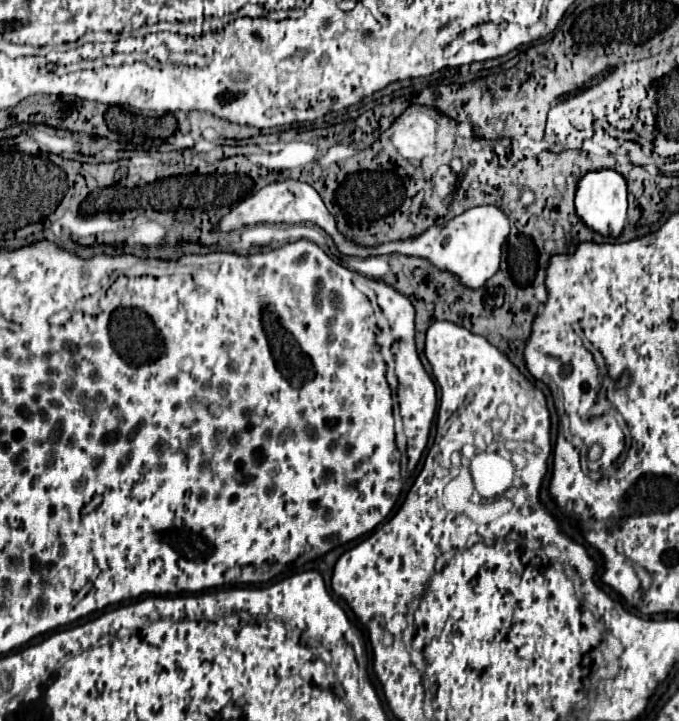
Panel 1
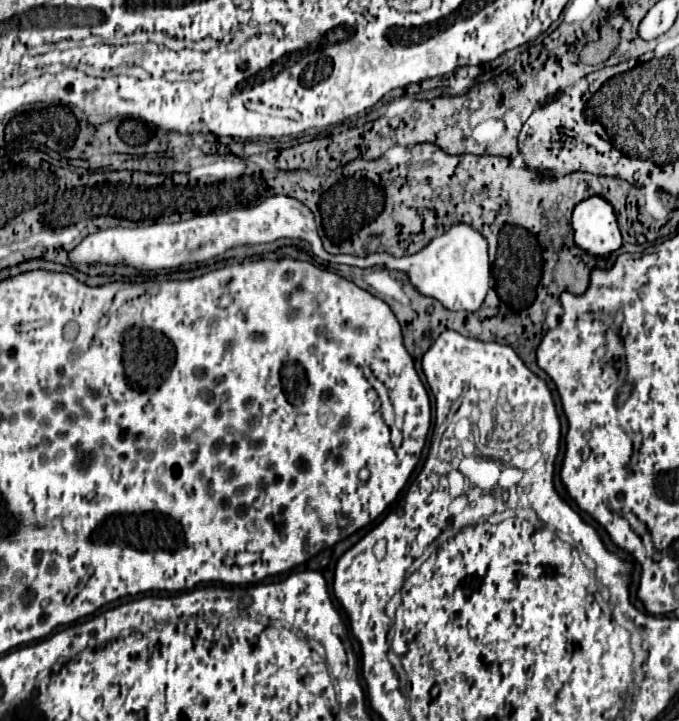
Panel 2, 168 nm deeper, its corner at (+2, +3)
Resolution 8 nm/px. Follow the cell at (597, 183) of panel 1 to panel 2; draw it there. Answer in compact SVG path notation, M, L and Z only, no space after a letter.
M592 196L592 200L584 200L584 204L574 208L572 228L574 244L594 258L608 260L610 254L622 246L616 214L612 206L598 196Z

